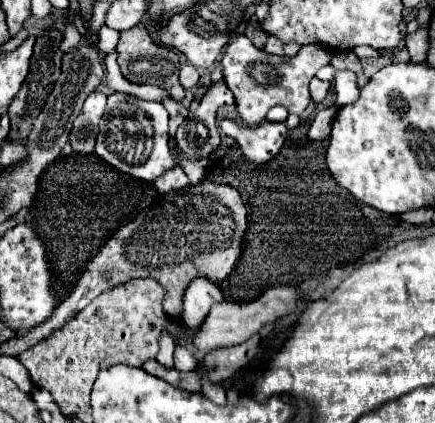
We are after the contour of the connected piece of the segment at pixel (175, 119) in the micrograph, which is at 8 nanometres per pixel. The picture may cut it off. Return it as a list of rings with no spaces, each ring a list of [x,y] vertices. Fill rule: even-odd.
[[[172,97],[162,99],[162,105],[164,105],[164,109],[166,109],[166,111],[168,111],[168,115],[170,115],[170,135],[174,137],[174,133],[176,133],[178,125],[188,117],[188,109],[186,109],[182,103],[174,101]]]

